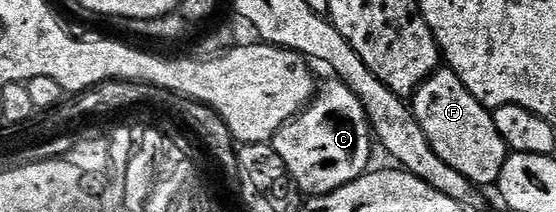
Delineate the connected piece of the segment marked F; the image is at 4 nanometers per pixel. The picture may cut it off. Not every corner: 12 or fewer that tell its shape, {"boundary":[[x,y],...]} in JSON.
{"boundary":[[439,69],[412,110],[436,157],[493,188],[508,148],[493,114]]}

